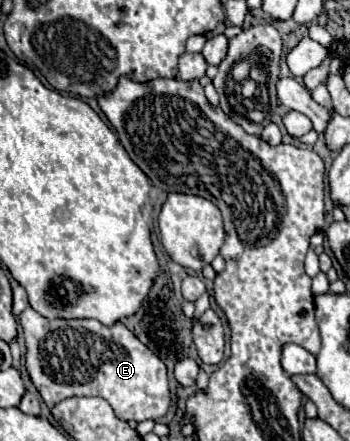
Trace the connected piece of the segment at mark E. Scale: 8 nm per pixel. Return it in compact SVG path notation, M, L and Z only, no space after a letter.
M33 308L23 310L19 322L27 346L29 378L49 408L69 396L101 396L127 422L157 420L169 412L171 392L165 364L121 322L103 326L97 320L47 320Z

